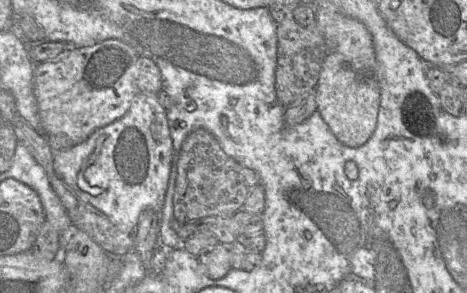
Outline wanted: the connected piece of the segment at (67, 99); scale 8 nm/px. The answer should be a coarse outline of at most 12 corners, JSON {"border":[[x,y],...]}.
{"border":[[109,39],[36,64],[43,136],[79,144],[139,94]]}

